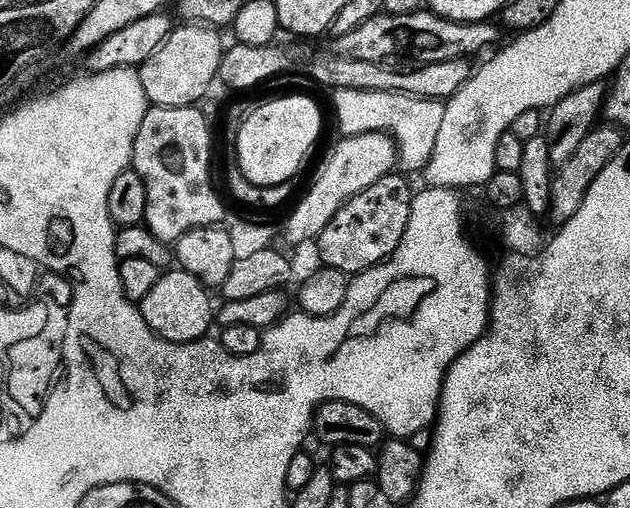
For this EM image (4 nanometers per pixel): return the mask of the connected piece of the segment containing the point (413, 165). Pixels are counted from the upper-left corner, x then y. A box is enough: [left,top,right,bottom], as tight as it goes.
[333,89,446,175]

